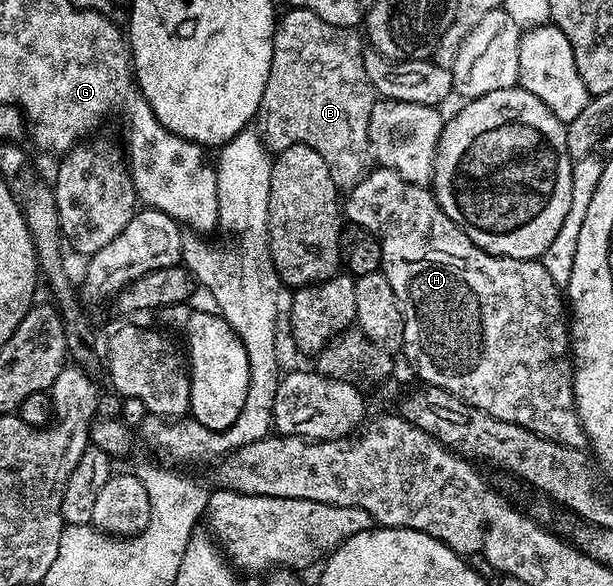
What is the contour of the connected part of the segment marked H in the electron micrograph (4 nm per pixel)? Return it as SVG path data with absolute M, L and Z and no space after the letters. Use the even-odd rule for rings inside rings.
M381 168L371 169L364 180L349 187L344 198L344 214L355 226L362 226L378 237L382 249L381 273L386 275L388 284L392 284L392 292L396 292L398 305L402 307L402 344L401 353L406 353L410 366L422 377L427 386L438 386L447 390L452 396L464 400L472 408L480 408L480 412L488 412L488 416L496 416L496 420L508 420L508 424L520 424L520 428L528 428L540 436L577 450L587 445L586 433L578 419L574 403L574 372L570 352L570 332L568 314L564 309L563 291L554 283L552 276L544 272L541 261L533 258L501 258L480 249L459 228L453 220L440 208L437 198L427 187L406 182L396 172Z

